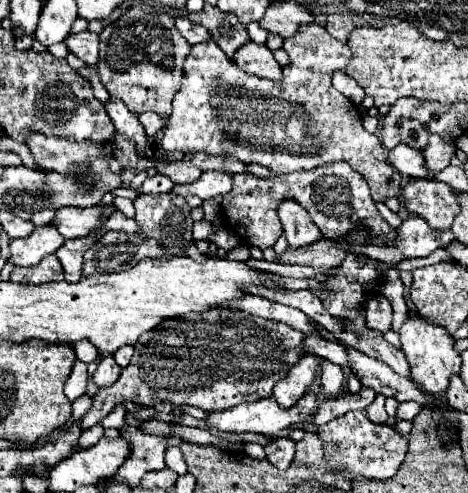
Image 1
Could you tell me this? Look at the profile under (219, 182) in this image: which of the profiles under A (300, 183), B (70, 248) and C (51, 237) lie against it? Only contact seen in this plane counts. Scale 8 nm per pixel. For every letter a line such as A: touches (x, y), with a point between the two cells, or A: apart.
A: touches (231, 188)
B: apart
C: apart

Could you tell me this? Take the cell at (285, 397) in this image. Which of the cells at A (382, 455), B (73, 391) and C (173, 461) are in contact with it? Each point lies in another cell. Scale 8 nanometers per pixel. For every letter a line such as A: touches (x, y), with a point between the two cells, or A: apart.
A: apart
B: apart
C: apart

